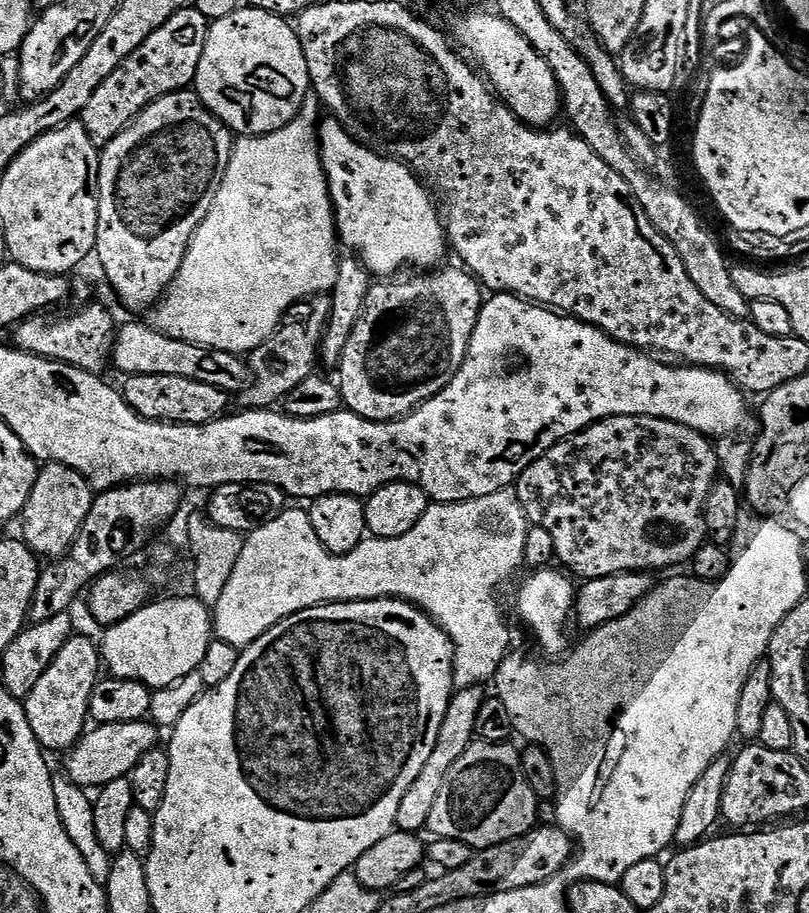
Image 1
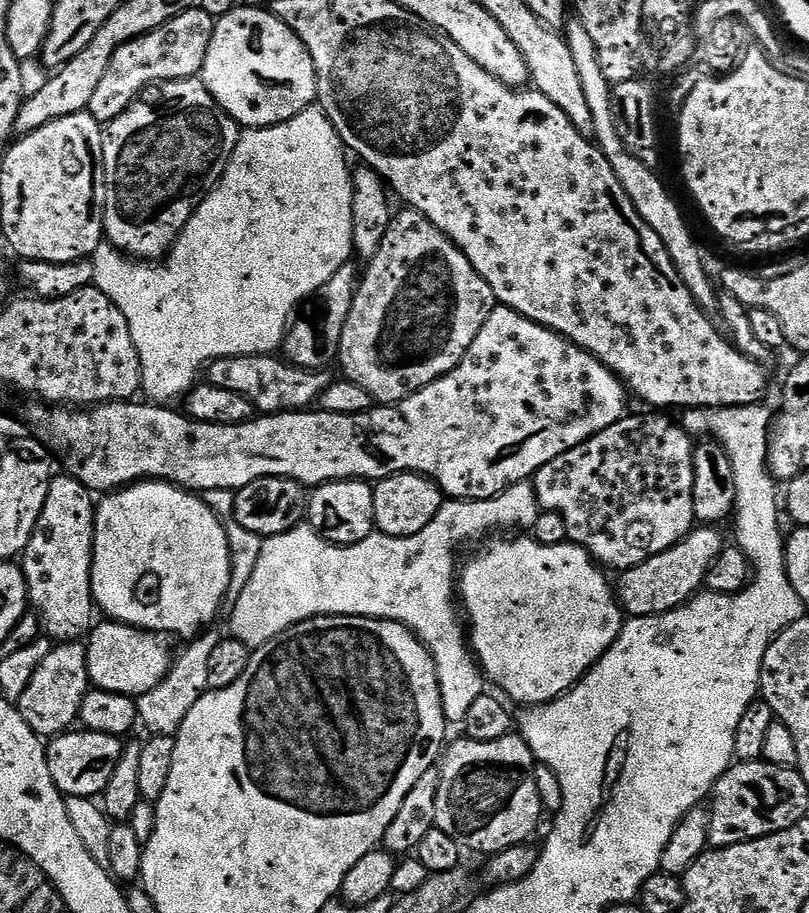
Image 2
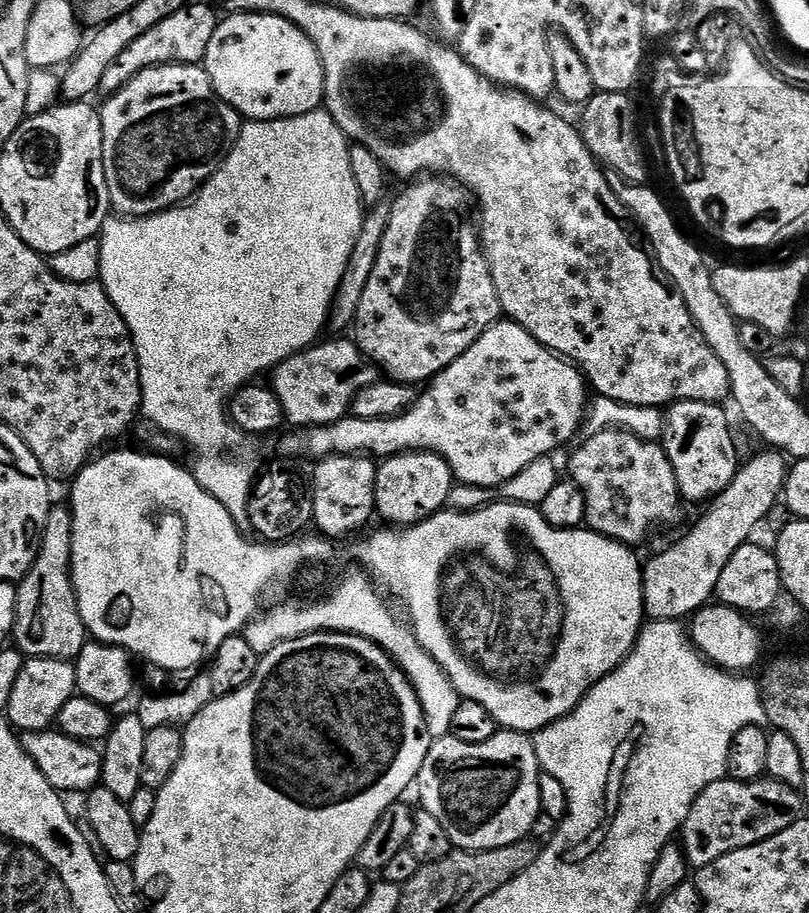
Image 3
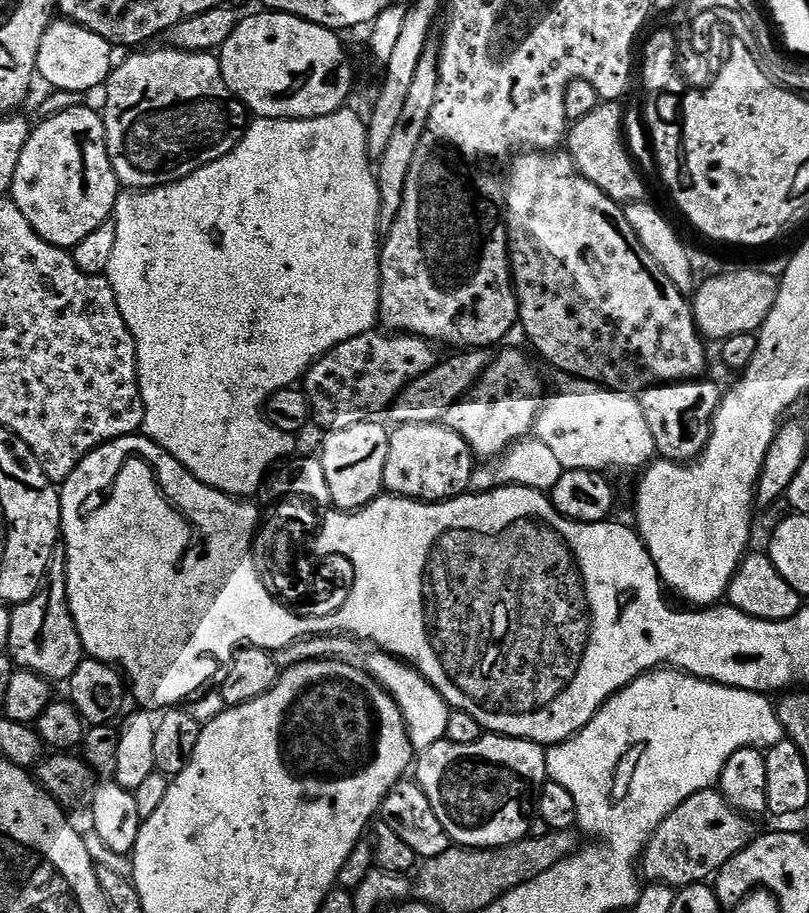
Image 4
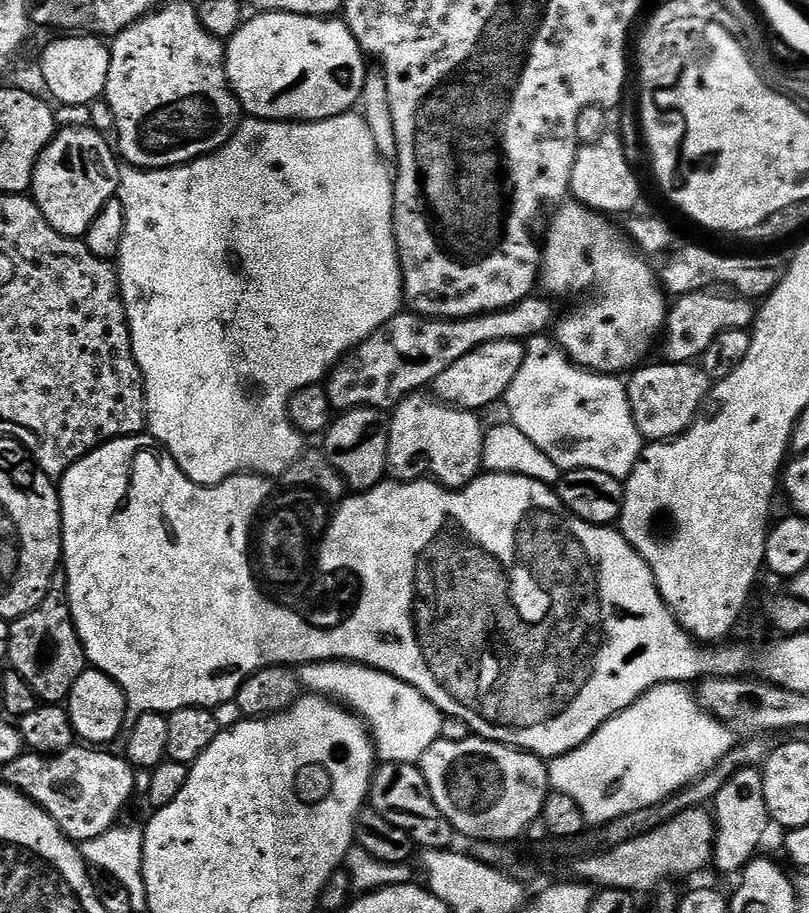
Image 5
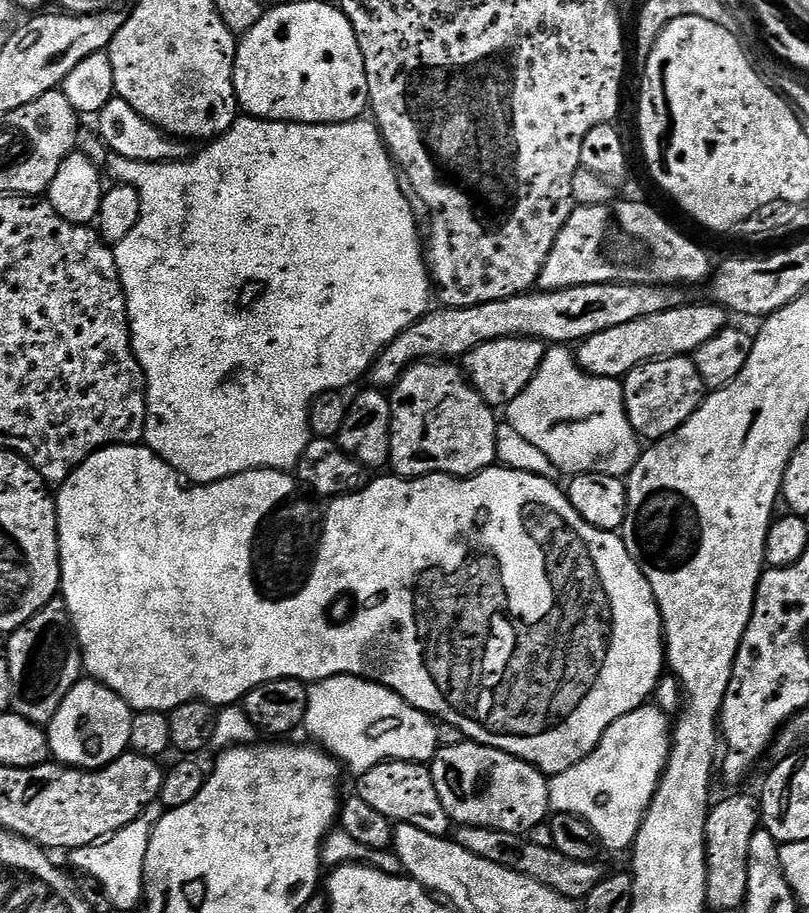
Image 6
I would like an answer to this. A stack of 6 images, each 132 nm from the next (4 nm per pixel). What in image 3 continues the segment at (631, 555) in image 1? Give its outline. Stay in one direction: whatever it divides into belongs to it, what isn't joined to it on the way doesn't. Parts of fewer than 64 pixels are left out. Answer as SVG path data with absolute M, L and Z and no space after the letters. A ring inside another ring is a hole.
M593 431L588 441L577 450L568 464L567 475L586 494L586 518L584 524L599 536L615 540L617 544L637 546L652 528L659 524L672 524L680 516L682 497L680 487L674 478L674 466L666 458L663 447L657 441L643 440L630 431Z

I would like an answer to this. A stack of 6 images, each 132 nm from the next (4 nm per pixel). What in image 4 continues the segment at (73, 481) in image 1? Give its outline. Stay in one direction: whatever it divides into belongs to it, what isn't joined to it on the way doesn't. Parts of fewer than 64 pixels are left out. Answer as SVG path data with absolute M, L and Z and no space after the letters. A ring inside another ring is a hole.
M58 546L52 552L52 561L48 563L48 573L44 576L42 586L34 598L25 604L17 604L11 609L10 638L7 651L17 669L33 672L43 680L71 681L74 670L78 670L86 653L82 646L82 638L78 634L78 626L72 617L68 605L68 551Z

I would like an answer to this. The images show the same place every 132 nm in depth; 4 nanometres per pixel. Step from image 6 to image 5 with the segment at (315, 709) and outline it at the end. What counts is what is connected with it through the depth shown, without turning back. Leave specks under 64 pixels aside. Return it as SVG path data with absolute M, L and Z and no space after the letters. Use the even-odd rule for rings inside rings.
M323 660L322 662L314 662L313 664L299 665L298 675L301 689L307 690L309 693L317 696L327 696L329 700L334 700L343 704L348 711L355 712L356 715L364 719L365 724L368 726L368 731L372 733L372 743L376 745L376 755L381 761L389 764L416 764L426 754L426 750L430 750L430 746L434 746L434 742L441 739L440 731L442 730L442 722L444 721L445 713L438 711L434 706L434 702L430 702L426 699L414 686L410 686L406 682L402 682L390 674L380 672L377 668L370 668L366 664L354 664L346 660Z

